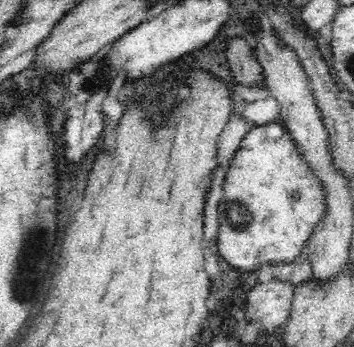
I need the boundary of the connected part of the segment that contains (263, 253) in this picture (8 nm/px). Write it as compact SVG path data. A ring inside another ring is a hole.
M277 119L245 133L222 184L216 245L223 259L241 270L293 260L327 210L321 183L303 161L292 134Z

